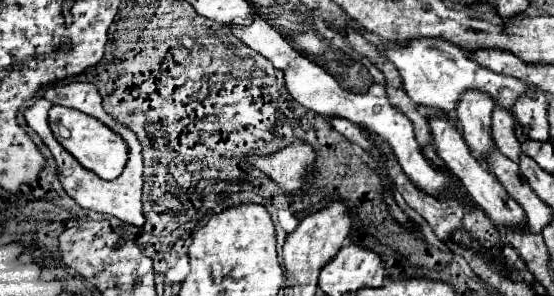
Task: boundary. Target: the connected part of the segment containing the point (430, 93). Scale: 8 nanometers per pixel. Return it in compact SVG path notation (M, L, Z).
M415 38L407 46L389 44L385 54L397 66L409 98L415 104L431 106L431 108L437 108L443 112L455 112L461 94L465 94L467 90L485 92L493 98L493 102L497 106L511 110L515 106L515 102L525 92L529 92L533 88L513 76L501 76L497 72L489 72L487 68L479 66L475 60L465 56L465 52L461 48L457 48L455 44L449 44L441 38Z

